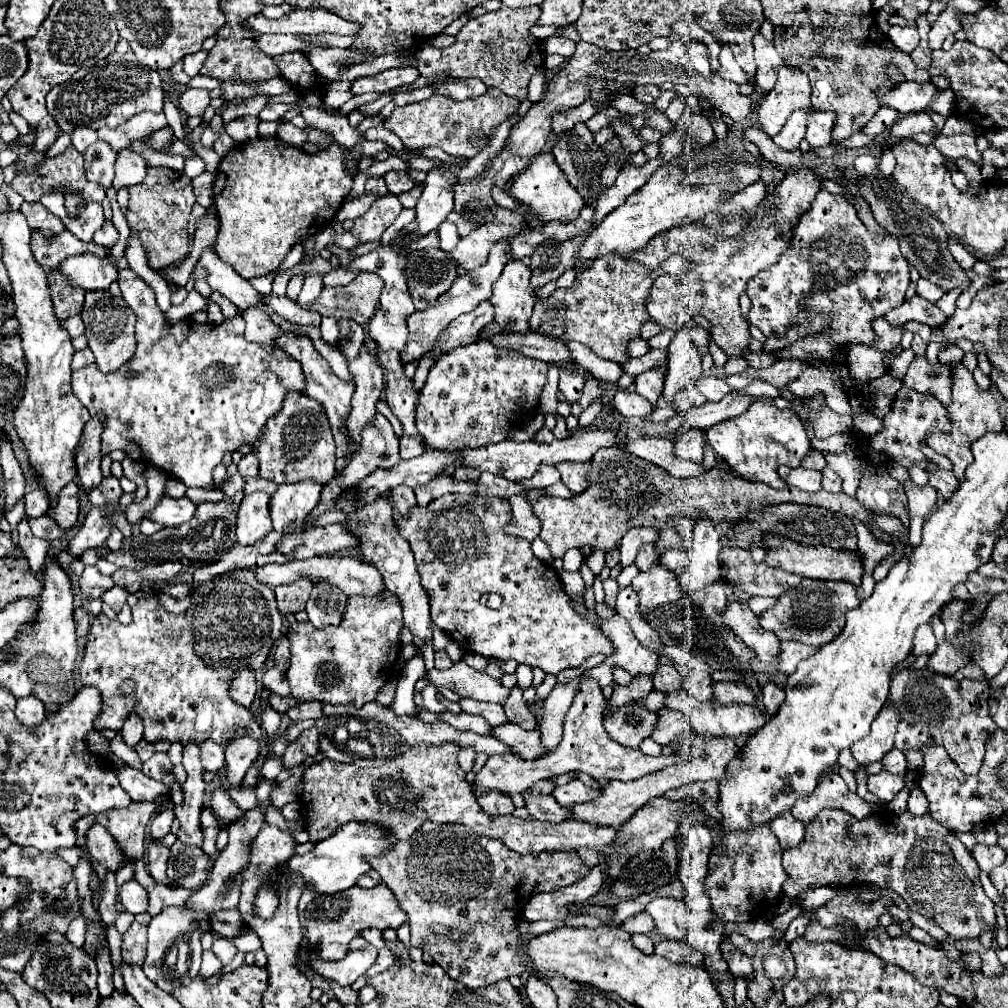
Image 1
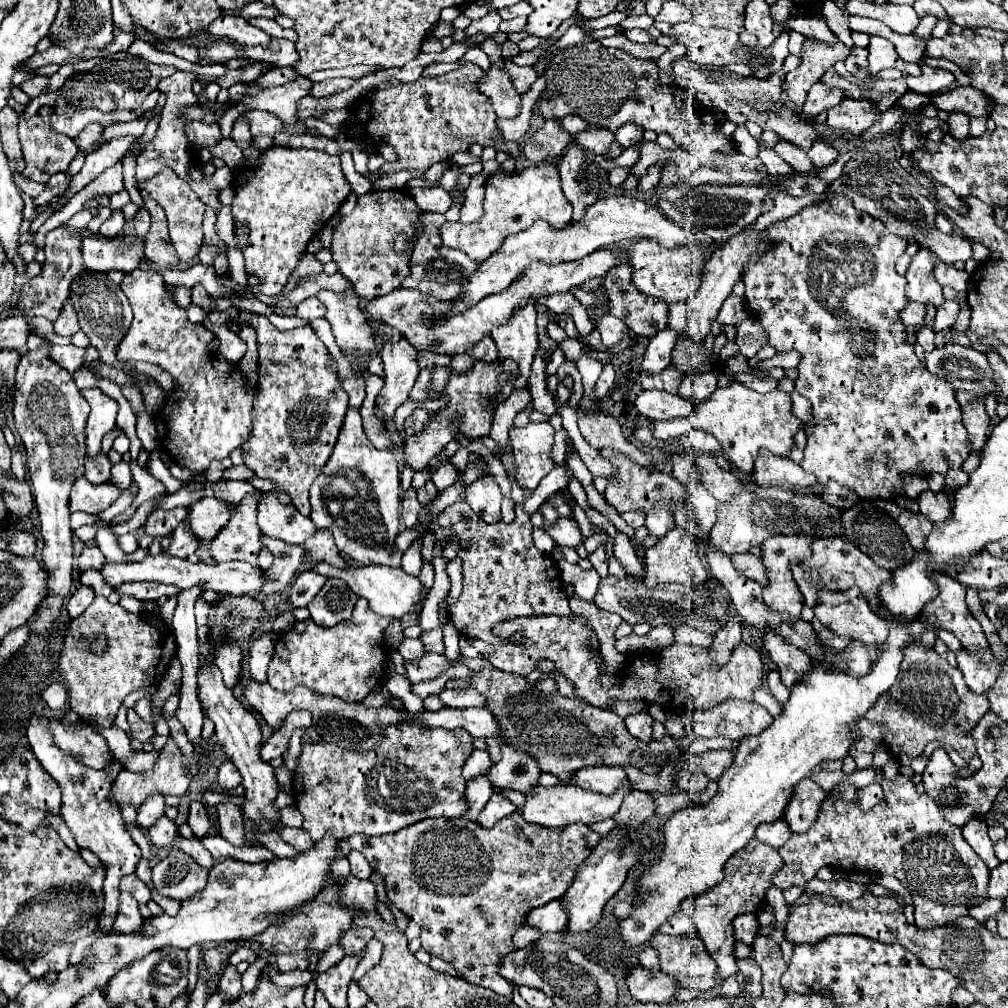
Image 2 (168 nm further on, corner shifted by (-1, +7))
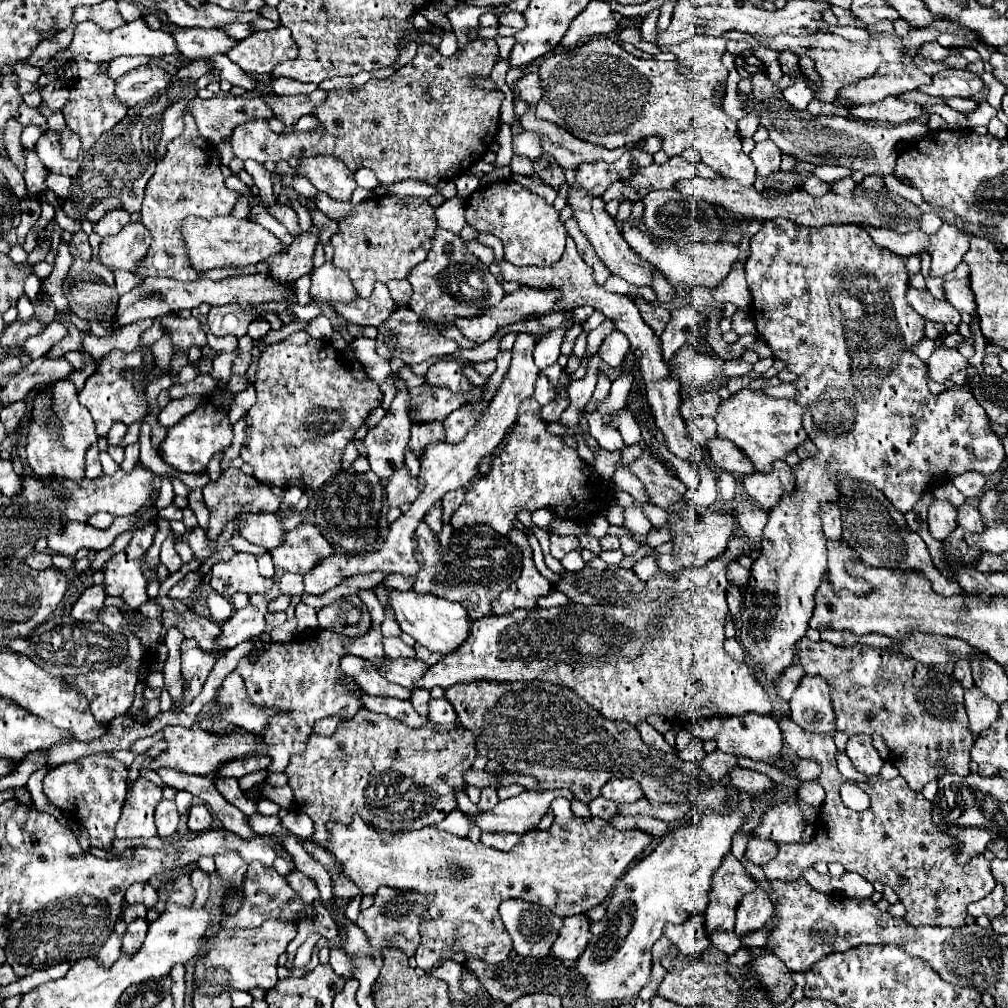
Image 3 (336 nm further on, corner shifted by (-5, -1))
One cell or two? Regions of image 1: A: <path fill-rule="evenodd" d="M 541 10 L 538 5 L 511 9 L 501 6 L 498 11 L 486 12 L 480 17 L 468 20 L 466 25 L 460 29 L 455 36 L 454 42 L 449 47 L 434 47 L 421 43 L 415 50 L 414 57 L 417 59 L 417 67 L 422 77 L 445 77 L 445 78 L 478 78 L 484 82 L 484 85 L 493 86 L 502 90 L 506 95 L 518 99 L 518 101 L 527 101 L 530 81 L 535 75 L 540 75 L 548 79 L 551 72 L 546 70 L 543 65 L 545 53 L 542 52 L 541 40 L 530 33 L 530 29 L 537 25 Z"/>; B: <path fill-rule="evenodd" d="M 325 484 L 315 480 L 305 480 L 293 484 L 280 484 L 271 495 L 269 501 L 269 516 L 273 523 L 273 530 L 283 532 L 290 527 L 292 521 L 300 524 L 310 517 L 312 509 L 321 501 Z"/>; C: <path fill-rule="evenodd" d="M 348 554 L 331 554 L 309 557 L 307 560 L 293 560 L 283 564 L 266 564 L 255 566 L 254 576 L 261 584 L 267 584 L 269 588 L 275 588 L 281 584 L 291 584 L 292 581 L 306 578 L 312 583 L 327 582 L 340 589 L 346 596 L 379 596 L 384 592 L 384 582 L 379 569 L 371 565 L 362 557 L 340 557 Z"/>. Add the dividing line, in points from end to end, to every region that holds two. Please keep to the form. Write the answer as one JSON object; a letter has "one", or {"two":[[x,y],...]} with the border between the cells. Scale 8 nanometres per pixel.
{"A":"one","B":"one","C":"one"}

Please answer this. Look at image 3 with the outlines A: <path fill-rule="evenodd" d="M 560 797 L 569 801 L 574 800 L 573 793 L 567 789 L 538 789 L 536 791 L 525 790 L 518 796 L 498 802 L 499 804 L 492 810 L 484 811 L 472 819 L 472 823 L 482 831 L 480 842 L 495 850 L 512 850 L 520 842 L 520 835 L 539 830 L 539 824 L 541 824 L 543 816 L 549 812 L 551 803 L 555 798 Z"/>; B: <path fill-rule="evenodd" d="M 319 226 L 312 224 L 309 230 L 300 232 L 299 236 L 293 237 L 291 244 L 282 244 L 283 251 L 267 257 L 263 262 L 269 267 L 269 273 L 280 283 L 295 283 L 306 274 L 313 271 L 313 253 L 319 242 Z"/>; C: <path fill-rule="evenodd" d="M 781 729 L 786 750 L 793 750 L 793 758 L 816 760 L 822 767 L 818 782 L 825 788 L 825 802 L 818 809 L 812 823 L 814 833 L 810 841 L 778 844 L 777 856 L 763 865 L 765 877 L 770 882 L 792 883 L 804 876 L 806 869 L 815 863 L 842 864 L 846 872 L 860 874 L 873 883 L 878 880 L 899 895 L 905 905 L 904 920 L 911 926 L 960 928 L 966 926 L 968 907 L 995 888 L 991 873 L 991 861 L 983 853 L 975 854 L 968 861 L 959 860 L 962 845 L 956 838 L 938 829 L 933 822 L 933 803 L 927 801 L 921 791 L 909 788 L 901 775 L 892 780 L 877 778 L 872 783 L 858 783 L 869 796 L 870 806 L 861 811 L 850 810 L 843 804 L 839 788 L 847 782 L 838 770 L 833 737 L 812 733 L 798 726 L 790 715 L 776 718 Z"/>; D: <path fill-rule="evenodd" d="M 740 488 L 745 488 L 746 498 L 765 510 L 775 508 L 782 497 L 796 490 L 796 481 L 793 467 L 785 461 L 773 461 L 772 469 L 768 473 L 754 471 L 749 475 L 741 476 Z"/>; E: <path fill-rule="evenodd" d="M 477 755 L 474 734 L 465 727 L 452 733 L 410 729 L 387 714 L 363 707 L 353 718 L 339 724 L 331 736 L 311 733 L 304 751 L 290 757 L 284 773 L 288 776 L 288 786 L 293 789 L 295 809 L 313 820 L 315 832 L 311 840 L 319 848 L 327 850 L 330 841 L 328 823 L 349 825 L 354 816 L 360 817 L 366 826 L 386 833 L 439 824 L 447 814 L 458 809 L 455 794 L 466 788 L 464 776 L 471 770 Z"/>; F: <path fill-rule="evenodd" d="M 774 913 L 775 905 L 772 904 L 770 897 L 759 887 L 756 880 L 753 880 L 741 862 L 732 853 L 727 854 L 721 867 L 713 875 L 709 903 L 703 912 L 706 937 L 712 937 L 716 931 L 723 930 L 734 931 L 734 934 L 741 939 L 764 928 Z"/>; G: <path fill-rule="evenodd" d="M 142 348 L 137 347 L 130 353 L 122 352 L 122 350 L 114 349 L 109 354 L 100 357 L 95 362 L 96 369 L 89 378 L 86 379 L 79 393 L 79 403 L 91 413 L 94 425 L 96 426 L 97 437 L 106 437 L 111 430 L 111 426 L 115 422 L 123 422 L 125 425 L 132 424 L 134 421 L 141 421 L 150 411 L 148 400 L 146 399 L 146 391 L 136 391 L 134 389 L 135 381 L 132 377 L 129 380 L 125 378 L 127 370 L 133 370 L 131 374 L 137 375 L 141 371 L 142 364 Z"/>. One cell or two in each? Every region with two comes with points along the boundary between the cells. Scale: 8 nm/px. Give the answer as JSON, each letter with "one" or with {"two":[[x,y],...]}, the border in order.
{"A":{"two":[[482,831],[509,831],[519,835]]},"B":"one","C":"one","D":"one","E":"one","F":{"two":[[758,886],[754,891],[748,893],[736,907],[734,930]]},"G":"one"}

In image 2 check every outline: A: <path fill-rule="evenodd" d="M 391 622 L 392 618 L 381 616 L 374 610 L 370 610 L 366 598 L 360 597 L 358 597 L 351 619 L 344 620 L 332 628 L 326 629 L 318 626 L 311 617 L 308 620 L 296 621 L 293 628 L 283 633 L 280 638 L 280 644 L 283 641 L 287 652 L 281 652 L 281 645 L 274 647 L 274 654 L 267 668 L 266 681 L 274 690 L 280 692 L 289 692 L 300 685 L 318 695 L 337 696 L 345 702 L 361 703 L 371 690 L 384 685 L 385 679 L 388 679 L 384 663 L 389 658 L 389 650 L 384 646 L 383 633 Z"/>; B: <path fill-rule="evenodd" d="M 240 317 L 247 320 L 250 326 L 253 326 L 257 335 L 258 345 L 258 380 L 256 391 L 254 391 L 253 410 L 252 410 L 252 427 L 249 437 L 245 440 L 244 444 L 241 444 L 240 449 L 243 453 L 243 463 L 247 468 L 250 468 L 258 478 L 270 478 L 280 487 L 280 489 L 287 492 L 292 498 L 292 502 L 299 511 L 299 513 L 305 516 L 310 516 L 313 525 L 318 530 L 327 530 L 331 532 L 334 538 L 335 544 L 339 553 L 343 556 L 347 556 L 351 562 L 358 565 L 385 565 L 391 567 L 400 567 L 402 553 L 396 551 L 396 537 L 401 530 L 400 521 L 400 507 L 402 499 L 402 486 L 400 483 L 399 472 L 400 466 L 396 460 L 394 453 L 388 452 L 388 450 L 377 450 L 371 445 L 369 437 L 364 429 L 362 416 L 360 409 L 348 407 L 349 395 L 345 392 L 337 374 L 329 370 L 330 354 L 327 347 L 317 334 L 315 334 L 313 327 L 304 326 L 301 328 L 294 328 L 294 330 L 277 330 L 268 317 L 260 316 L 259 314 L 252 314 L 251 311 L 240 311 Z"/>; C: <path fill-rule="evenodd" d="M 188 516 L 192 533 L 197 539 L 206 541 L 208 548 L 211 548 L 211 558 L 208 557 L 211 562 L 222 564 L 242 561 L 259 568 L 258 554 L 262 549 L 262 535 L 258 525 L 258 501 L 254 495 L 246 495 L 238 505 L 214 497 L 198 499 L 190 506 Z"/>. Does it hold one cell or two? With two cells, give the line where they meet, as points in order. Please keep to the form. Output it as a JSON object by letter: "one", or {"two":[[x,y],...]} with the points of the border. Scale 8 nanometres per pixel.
{"A":"one","B":{"two":[[348,407],[332,451],[310,485],[310,515]]},"C":{"two":[[236,505],[228,523],[208,545]]}}

